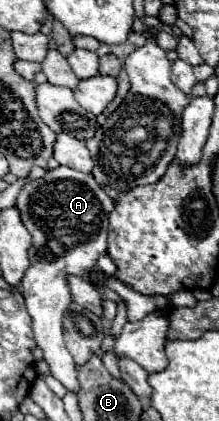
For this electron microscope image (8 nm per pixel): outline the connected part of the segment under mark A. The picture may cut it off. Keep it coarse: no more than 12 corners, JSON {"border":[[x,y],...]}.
{"border":[[69,167],[27,183],[19,283],[49,373],[77,393],[65,277],[107,251],[113,199]]}

